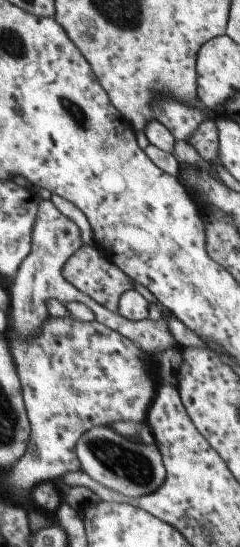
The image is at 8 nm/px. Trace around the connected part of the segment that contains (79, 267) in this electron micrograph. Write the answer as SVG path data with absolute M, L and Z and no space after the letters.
M83 245L65 266L64 275L69 283L73 283L77 289L87 293L101 305L119 314L119 303L125 291L135 291L134 280L127 275L113 260L110 260L97 247Z

